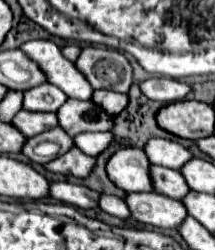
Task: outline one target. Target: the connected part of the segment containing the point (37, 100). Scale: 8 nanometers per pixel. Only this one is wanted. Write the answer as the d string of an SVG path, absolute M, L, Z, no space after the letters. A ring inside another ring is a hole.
M50 83L36 85L24 91L24 109L26 111L52 111L56 113L60 105L66 101L66 93Z

